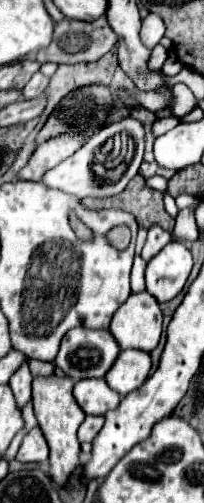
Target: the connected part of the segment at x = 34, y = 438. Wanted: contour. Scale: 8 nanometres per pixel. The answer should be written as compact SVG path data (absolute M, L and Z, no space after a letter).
M34 426L24 436L22 446L16 454L16 460L20 460L20 462L48 462L48 442L40 428Z

